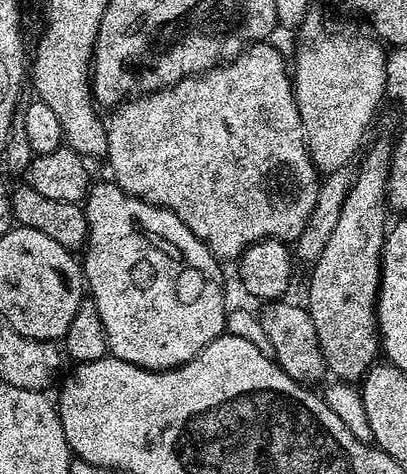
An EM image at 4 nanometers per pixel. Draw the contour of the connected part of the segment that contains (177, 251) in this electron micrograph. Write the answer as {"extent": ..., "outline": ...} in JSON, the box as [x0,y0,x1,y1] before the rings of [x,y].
{"extent":[83,179,227,371],"outline":[[[109,179],[99,182],[98,185],[96,182],[90,188],[89,196],[83,202],[83,208],[89,224],[89,240],[83,250],[83,272],[87,282],[87,293],[99,311],[99,319],[103,319],[103,331],[109,344],[108,352],[112,356],[123,359],[135,367],[154,371],[178,369],[179,366],[188,365],[190,361],[193,361],[195,355],[199,355],[199,351],[207,347],[207,343],[211,343],[216,337],[225,333],[227,304],[225,305],[225,289],[221,286],[225,281],[224,275],[221,274],[222,262],[181,222],[179,215],[175,215],[170,209],[152,205],[143,199],[132,197],[130,193],[124,193],[116,183]]]}

